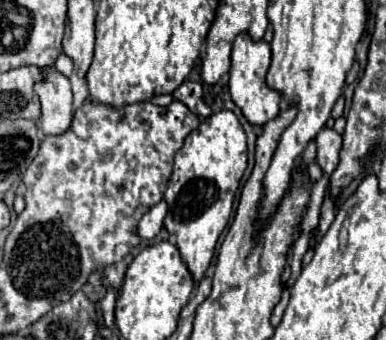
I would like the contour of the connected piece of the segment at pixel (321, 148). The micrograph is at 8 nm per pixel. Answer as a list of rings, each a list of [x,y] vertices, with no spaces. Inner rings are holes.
[[[325,126],[317,134],[315,144],[317,144],[317,164],[323,168],[325,176],[331,176],[339,164],[339,152],[343,146],[343,138],[333,128]]]

